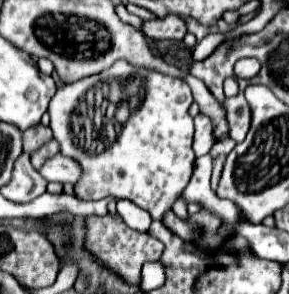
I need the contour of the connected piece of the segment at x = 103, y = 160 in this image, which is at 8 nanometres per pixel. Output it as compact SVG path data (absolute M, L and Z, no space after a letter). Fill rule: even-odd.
M124 60L115 62L111 68L97 75L62 85L52 97L48 113L50 113L50 129L54 133L54 139L60 143L60 153L74 159L82 167L82 177L74 185L74 195L82 201L98 201L104 197L114 197L116 201L128 199L138 207L146 209L152 215L152 219L160 221L162 213L170 211L174 201L182 195L194 171L196 161L196 155L192 151L194 123L192 117L188 115L192 101L194 101L192 91L186 81L170 79L160 71L140 69ZM135 75L143 79L146 97L122 127L118 141L110 149L106 149L106 153L98 153L98 157L82 153L82 149L73 142L70 121L82 95L98 81L114 78L126 80Z

